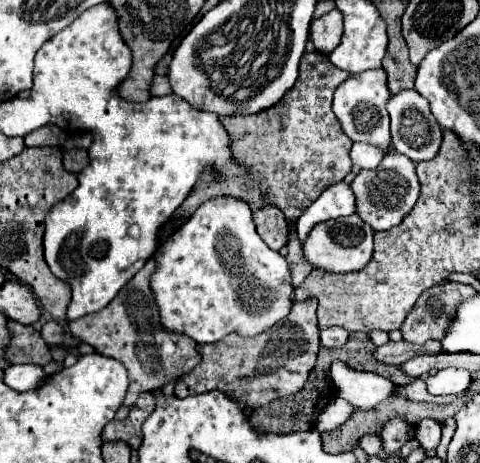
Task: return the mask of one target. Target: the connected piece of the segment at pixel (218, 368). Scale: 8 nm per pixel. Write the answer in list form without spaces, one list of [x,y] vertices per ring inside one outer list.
[[[293,301],[287,321],[283,325],[275,325],[251,339],[243,339],[241,335],[231,333],[217,343],[197,345],[197,351],[201,353],[201,363],[177,381],[177,397],[221,389],[235,399],[241,397],[247,409],[257,409],[275,399],[293,395],[303,389],[309,379],[309,371],[315,367],[317,361],[319,325],[315,301]]]

